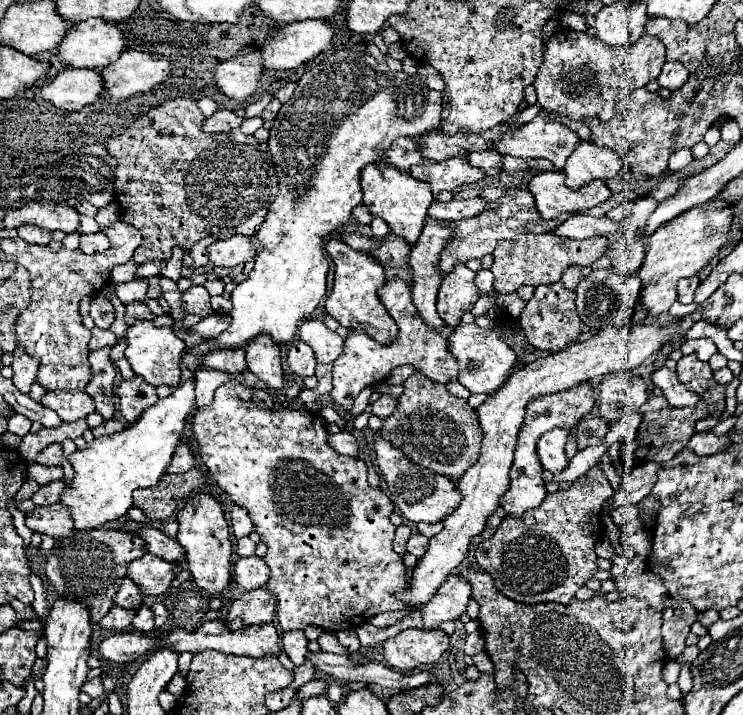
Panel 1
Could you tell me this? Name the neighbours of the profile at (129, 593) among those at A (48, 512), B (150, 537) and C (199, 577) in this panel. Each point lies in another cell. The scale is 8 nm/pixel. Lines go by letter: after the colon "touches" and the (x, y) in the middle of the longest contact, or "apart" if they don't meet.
A: apart
B: apart
C: apart

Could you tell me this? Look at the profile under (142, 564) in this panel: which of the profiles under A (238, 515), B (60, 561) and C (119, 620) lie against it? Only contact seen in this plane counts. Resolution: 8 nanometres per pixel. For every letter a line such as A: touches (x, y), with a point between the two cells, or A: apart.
A: apart
B: touches (134, 559)
C: apart

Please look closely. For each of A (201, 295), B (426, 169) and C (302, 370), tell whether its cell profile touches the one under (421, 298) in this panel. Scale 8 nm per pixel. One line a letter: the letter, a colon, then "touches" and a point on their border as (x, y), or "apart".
A: apart
B: apart
C: apart

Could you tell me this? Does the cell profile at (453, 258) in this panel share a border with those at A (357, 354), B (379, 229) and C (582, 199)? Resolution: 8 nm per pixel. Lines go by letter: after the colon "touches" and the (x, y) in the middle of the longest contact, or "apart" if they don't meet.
A: apart
B: apart
C: touches (537, 208)

